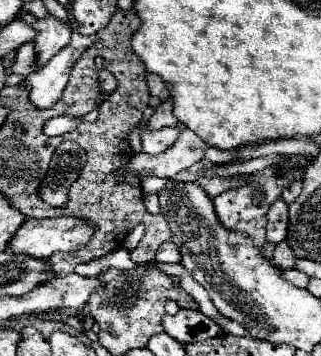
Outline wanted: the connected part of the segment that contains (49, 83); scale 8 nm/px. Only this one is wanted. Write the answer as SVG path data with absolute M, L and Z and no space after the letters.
M70 19L70 25L72 28L70 43L58 55L54 55L44 69L40 69L38 73L30 73L26 77L26 81L30 83L30 103L34 103L34 107L38 109L48 109L62 97L70 69L74 67L82 51L94 43L92 35L82 37L82 33L77 31L74 19Z

